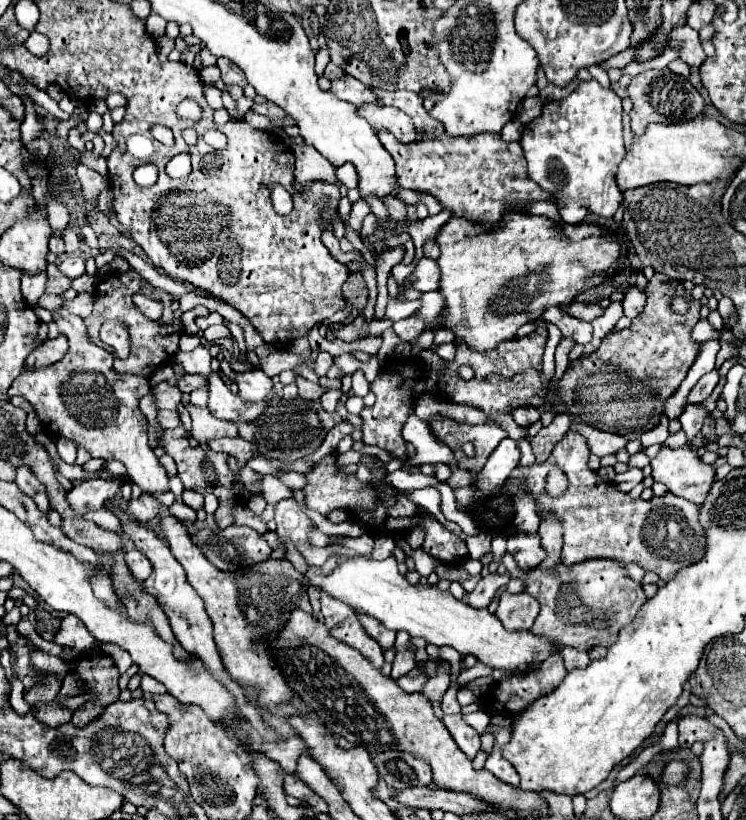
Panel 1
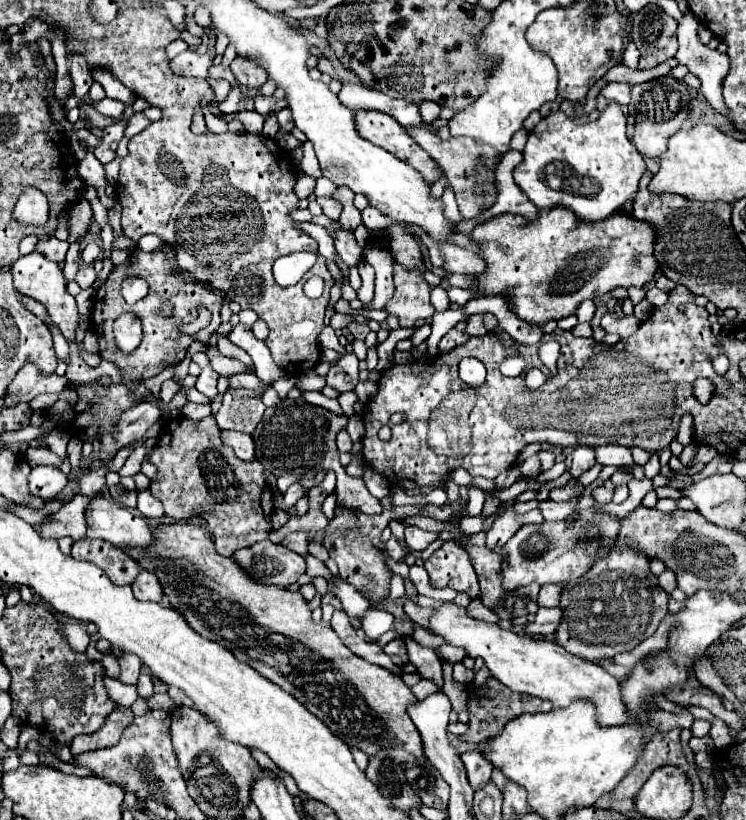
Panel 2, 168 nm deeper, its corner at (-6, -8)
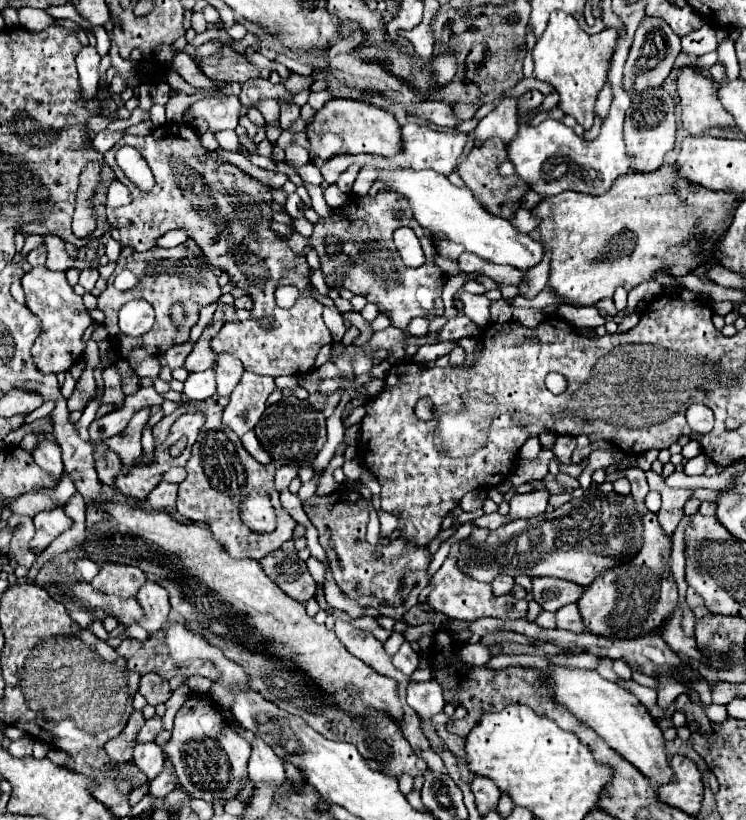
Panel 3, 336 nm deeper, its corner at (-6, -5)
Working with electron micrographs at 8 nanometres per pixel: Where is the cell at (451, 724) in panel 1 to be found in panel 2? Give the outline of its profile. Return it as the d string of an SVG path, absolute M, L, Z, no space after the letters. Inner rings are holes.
M478 749L476 751L466 751L460 757L462 757L462 763L466 767L468 781L470 781L472 789L478 789L480 785L484 785L490 779L490 773L492 773L494 765L490 765L490 761L486 761L482 751L478 751Z

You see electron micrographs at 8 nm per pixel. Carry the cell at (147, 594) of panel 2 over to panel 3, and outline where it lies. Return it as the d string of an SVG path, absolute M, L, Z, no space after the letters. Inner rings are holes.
M146 582L138 592L138 604L142 606L142 610L146 614L146 618L142 618L142 622L140 622L140 626L144 630L148 630L150 634L158 632L170 614L168 592L154 582Z

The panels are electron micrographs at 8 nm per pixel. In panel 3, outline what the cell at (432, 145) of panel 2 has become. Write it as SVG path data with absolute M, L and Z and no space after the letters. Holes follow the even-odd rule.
M490 138L490 140L486 140L482 144L482 148L474 148L468 154L468 158L456 170L462 176L464 184L474 192L476 198L480 198L480 202L486 206L488 212L492 212L494 216L510 220L510 218L514 218L516 210L520 208L522 198L530 190L530 186L526 186L526 182L522 182L522 178L518 178L518 174L514 174L514 176L502 176L498 172L498 168L500 168L500 164L504 160L508 160L508 156L506 156L506 144L500 138Z

